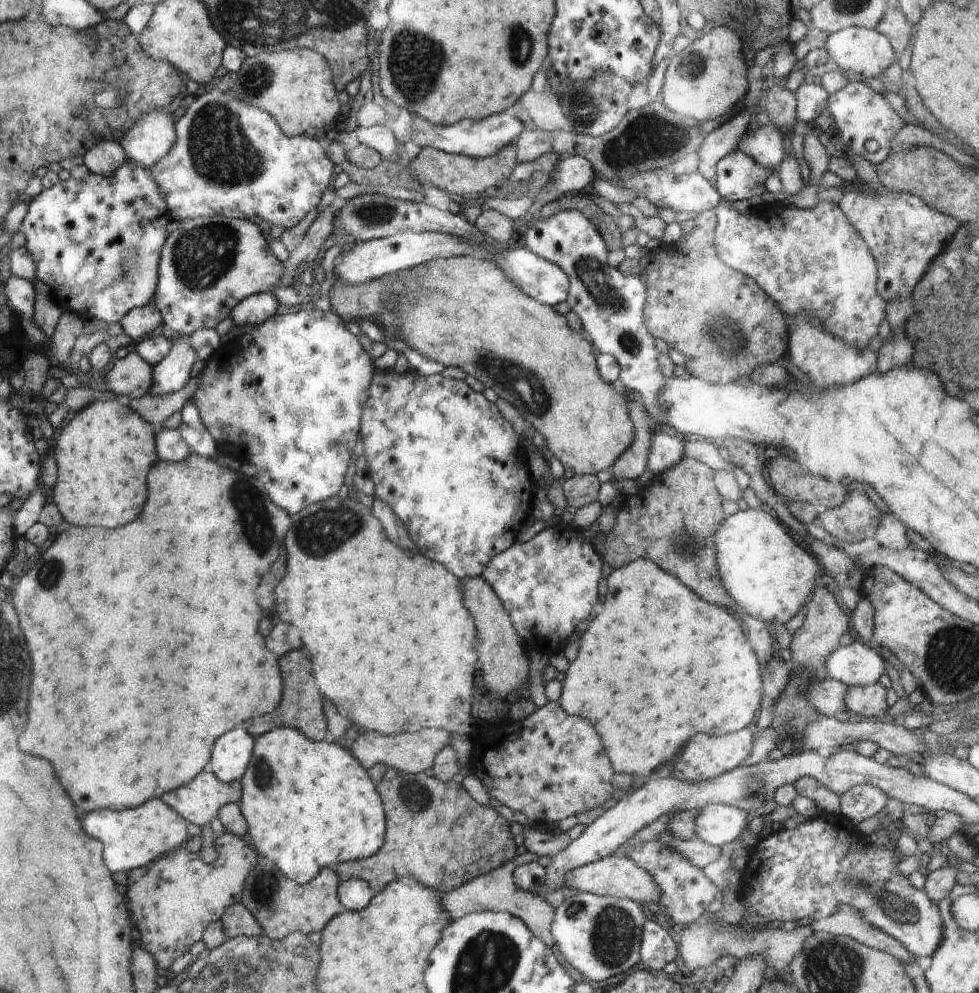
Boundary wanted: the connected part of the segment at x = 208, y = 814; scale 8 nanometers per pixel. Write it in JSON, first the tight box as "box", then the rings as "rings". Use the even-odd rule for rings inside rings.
{"box":[162,770,242,827],"rings":[[[211,770],[198,773],[188,785],[171,790],[162,796],[162,802],[173,807],[186,822],[203,827],[208,825],[230,803],[239,803],[242,797],[240,782],[225,783]]]}

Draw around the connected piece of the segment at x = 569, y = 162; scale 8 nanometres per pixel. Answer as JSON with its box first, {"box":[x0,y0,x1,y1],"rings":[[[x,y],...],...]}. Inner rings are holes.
{"box":[550,155,597,194],"rings":[[[568,155],[568,158],[559,160],[558,163],[558,170],[554,172],[554,182],[550,186],[563,194],[580,193],[597,178],[591,162],[584,157]]]}

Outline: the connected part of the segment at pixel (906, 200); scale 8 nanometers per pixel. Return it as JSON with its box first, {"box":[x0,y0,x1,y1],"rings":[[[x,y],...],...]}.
{"box":[838,189,959,302],"rings":[[[851,189],[845,192],[838,206],[850,221],[850,224],[866,241],[877,266],[877,291],[886,302],[894,299],[906,299],[912,296],[913,288],[923,277],[929,263],[945,248],[945,245],[959,229],[959,222],[947,214],[930,208],[921,198],[910,193],[894,193],[885,189],[873,192],[860,192]]]}

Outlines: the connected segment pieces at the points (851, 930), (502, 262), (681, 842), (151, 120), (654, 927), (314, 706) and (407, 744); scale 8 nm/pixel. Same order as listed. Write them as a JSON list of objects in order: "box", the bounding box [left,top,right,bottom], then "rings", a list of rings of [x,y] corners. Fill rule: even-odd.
[{"box":[810,905,916,964],"rings":[[[842,905],[829,917],[818,919],[810,925],[814,931],[822,931],[834,936],[849,936],[863,945],[887,952],[902,964],[915,961],[916,957],[894,937],[873,927],[852,905]]]},{"box":[494,243,569,307],"rings":[[[520,243],[513,244],[512,248],[505,248],[503,256],[494,262],[534,300],[551,307],[567,300],[569,278],[553,262],[536,256]]]},{"box":[668,836,722,869],"rings":[[[698,836],[691,839],[668,840],[670,847],[678,851],[683,857],[686,857],[694,866],[705,869],[711,862],[718,860],[722,855],[722,849],[719,846],[712,846],[704,842]]]},{"box":[120,109,177,167],"rings":[[[156,109],[136,120],[120,144],[128,159],[143,167],[152,167],[169,153],[176,138],[177,132],[174,132],[170,116],[164,109]]]},{"box":[640,916,678,970],"rings":[[[653,916],[648,917],[643,924],[640,962],[650,970],[662,970],[668,962],[674,961],[678,952],[678,943],[671,934]]]},{"box":[246,648,328,741],"rings":[[[300,648],[296,652],[288,652],[278,660],[280,674],[283,680],[283,693],[281,701],[276,710],[266,713],[261,718],[254,718],[246,722],[246,730],[253,737],[260,737],[261,734],[278,727],[292,727],[299,730],[306,738],[313,741],[322,741],[328,738],[327,718],[323,710],[325,698],[315,683],[315,676],[312,676],[312,662],[306,648]]]},{"box":[352,729,451,773],"rings":[[[422,729],[418,732],[400,733],[399,735],[382,735],[374,732],[361,731],[360,736],[352,744],[352,751],[366,770],[375,764],[385,764],[389,770],[405,773],[424,773],[433,767],[433,760],[440,750],[450,744],[451,734],[447,730]]]}]

